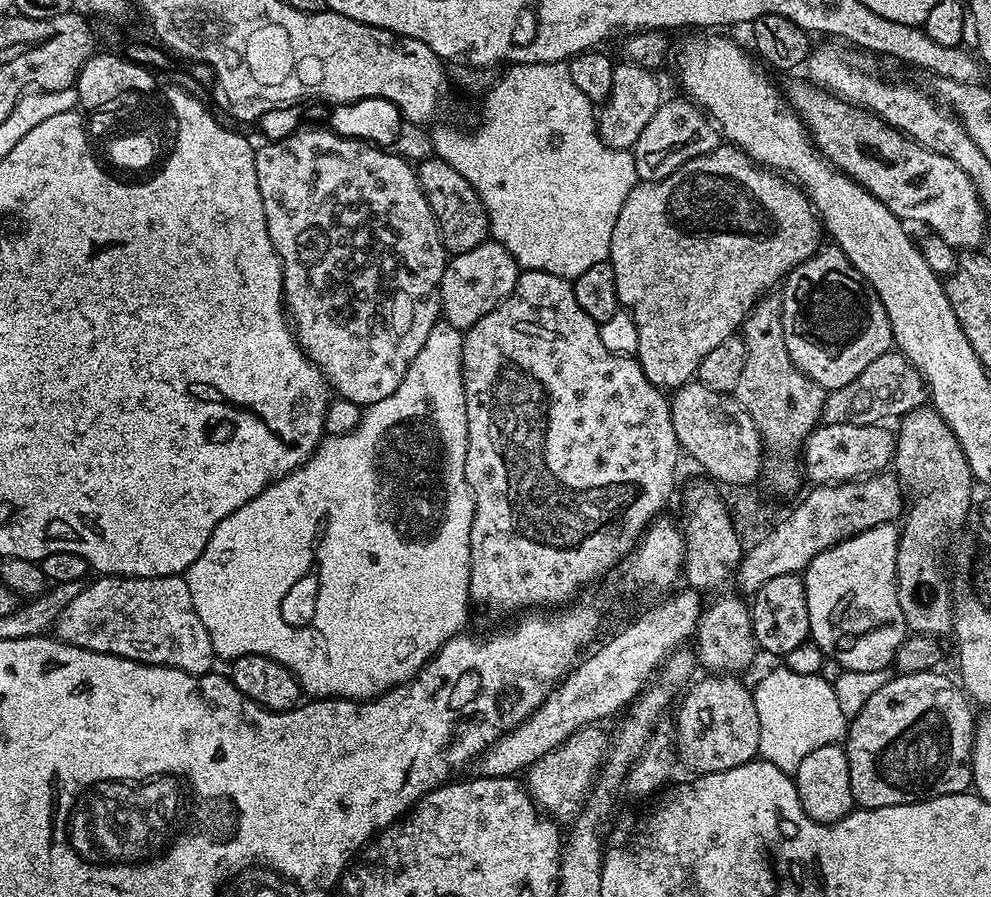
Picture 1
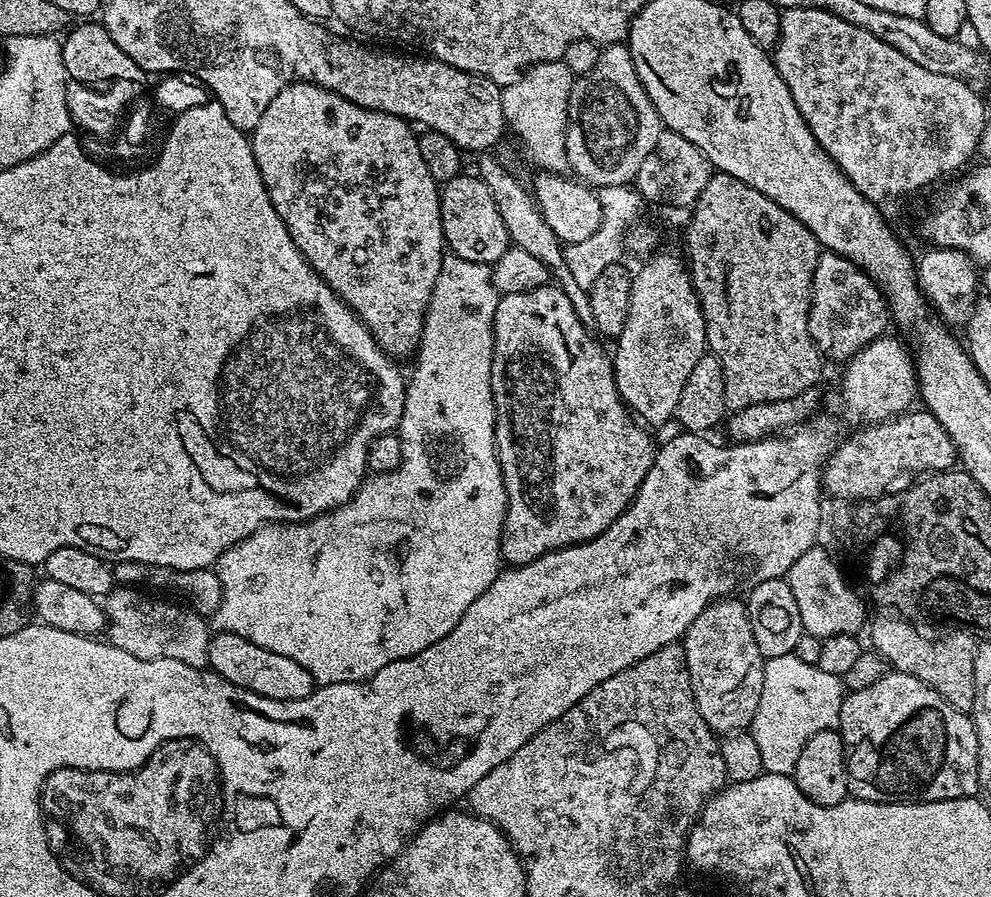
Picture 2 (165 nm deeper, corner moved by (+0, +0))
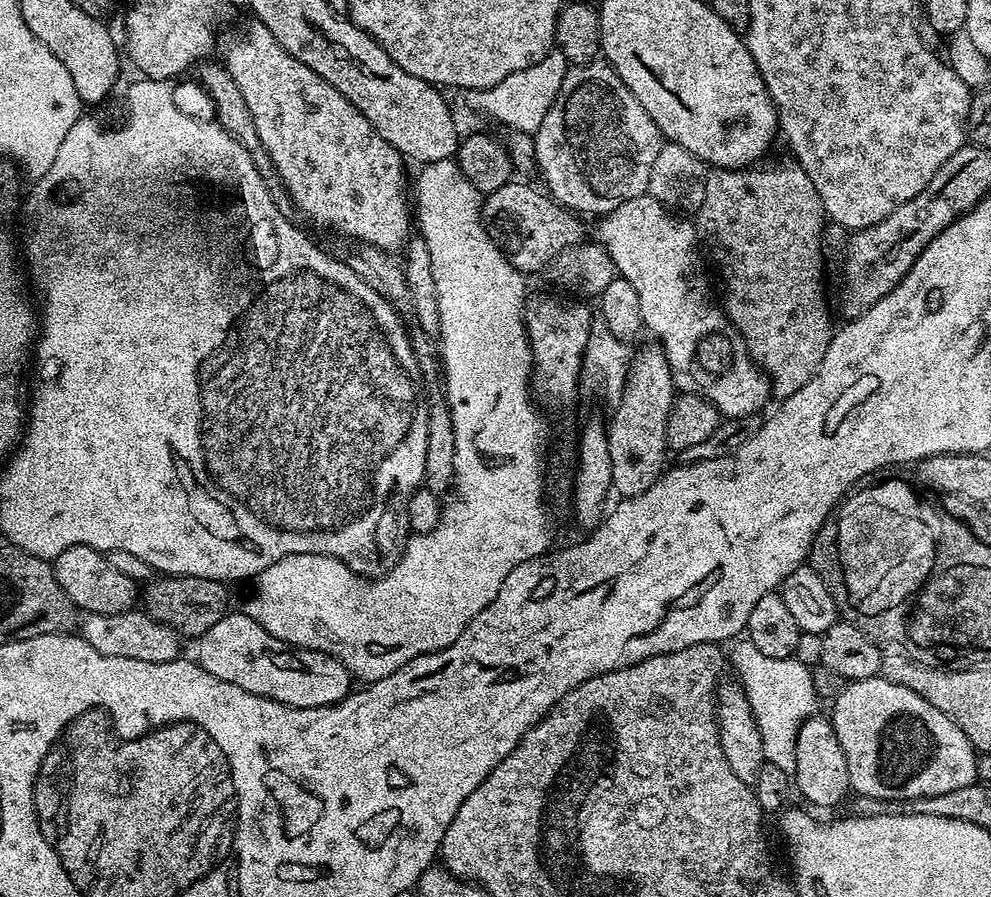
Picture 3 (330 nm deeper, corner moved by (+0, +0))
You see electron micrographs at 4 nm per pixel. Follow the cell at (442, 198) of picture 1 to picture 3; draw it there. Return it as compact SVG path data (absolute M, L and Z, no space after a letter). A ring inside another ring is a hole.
M509 182L487 193L482 200L482 219L488 231L496 243L503 246L504 257L525 274L536 272L539 268L540 271L547 269L562 250L573 248L585 239L581 217L537 188Z

